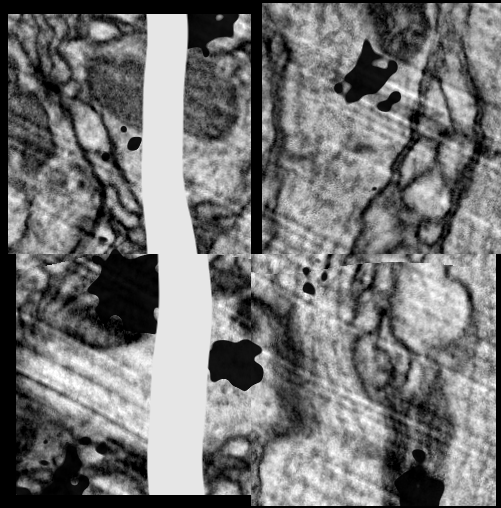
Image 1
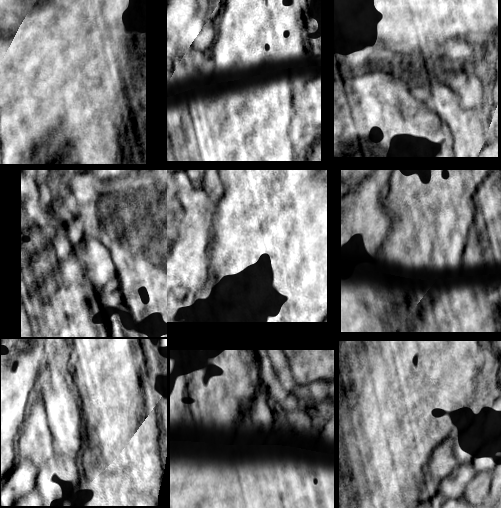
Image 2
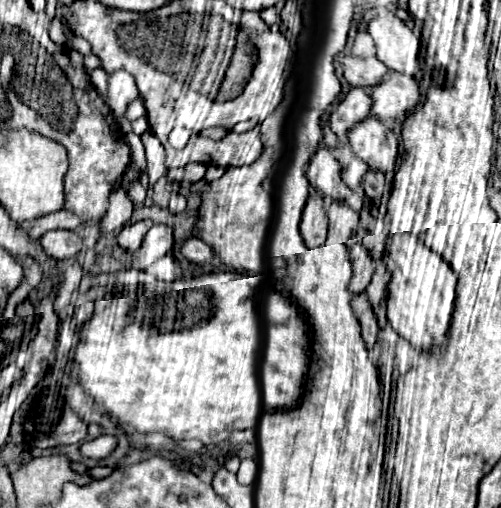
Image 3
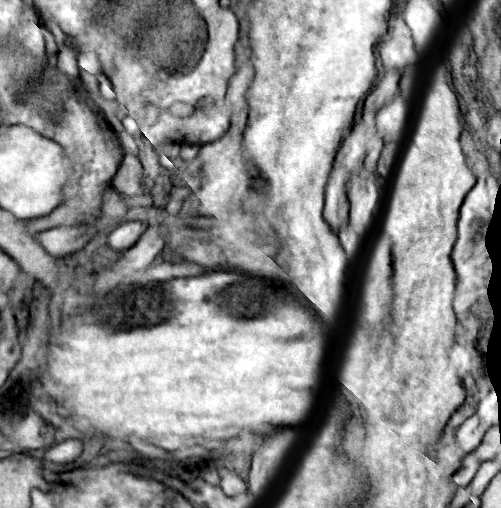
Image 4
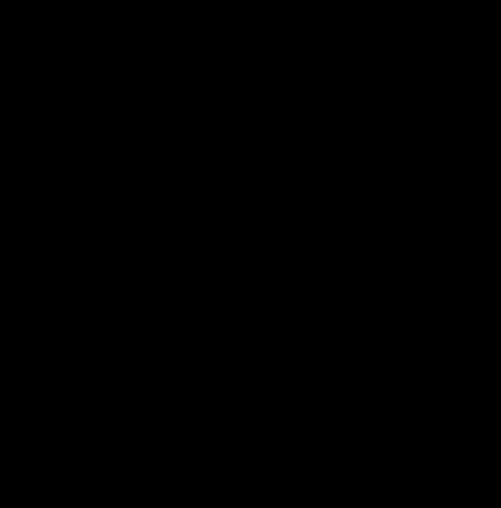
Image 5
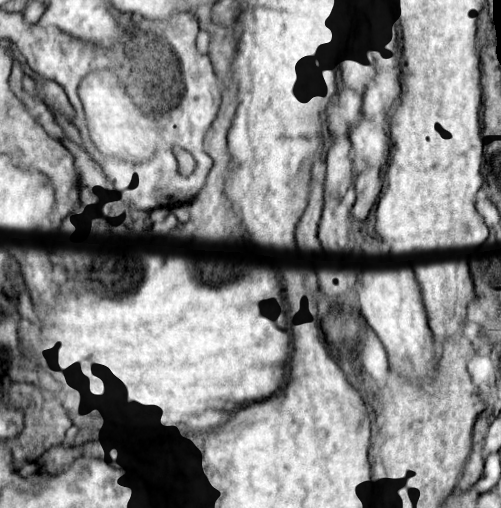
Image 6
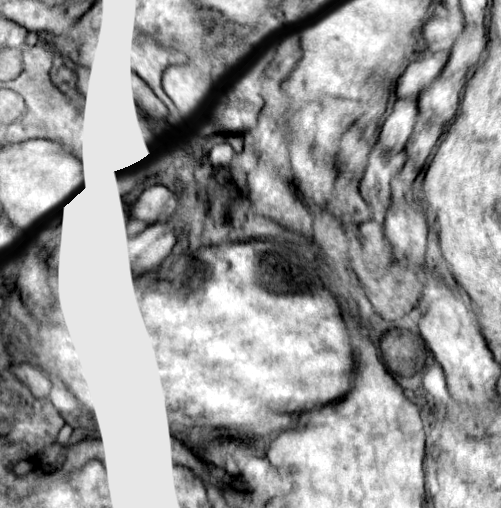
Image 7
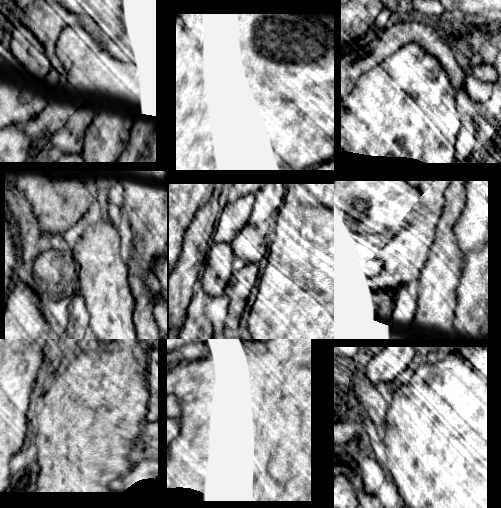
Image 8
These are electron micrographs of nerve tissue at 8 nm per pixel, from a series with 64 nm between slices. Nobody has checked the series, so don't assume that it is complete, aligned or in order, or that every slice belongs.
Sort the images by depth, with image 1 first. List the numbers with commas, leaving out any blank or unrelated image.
1, 2, 3, 4, 6, 7, 8

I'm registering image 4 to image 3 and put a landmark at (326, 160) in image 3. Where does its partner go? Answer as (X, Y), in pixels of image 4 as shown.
(353, 146)

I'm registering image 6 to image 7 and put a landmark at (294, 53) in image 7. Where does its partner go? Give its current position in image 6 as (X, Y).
(236, 98)

